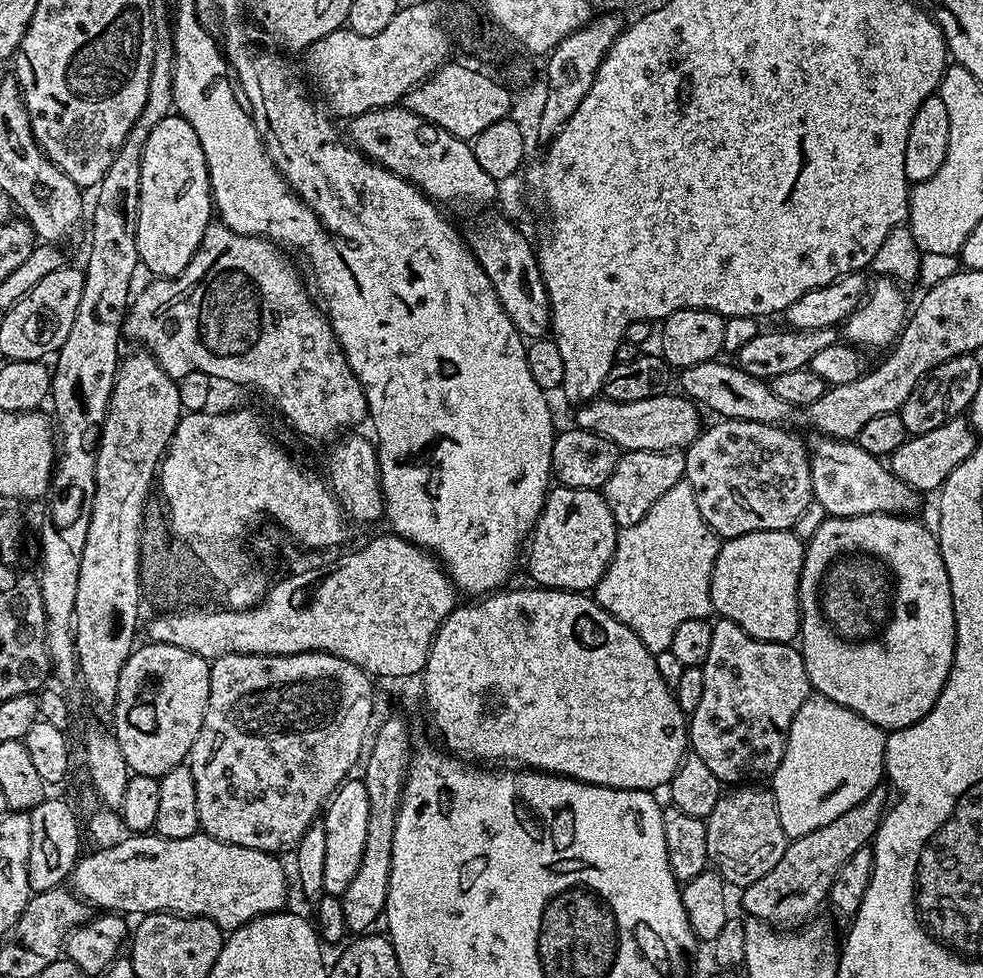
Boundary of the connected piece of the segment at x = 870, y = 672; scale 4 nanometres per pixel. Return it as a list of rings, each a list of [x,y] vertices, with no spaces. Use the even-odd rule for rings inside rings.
[[[875,512],[865,516],[828,516],[818,530],[806,541],[802,574],[800,575],[800,635],[798,647],[808,675],[808,683],[819,695],[830,698],[877,724],[885,730],[910,728],[936,704],[942,694],[946,678],[952,669],[956,649],[956,619],[954,602],[950,594],[950,578],[946,574],[946,562],[942,562],[940,541],[924,524],[912,516],[890,512]]]

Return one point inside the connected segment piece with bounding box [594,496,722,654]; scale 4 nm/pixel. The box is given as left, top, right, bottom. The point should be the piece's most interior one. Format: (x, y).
(656, 580)

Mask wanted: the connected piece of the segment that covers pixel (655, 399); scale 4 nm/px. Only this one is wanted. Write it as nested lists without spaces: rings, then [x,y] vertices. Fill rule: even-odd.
[[[663,394],[644,398],[641,401],[618,402],[597,398],[575,409],[575,427],[598,434],[624,452],[671,452],[687,449],[702,431],[701,409],[687,396]]]

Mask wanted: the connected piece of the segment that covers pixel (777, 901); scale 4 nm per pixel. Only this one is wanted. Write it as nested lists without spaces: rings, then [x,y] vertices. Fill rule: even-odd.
[[[884,786],[875,788],[865,800],[854,806],[854,810],[846,810],[842,818],[834,818],[834,822],[827,826],[795,837],[768,874],[742,888],[740,904],[749,912],[747,915],[777,930],[795,930],[809,923],[815,917],[812,915],[819,910],[820,903],[824,904],[829,899],[832,883],[842,868],[842,862],[875,837],[876,828],[890,804],[887,791],[889,789]]]

